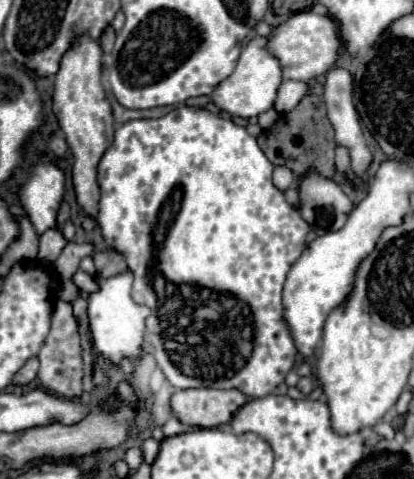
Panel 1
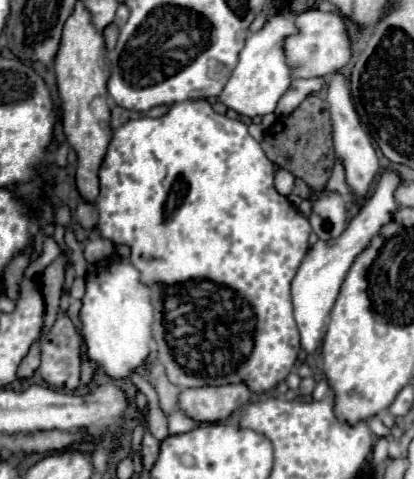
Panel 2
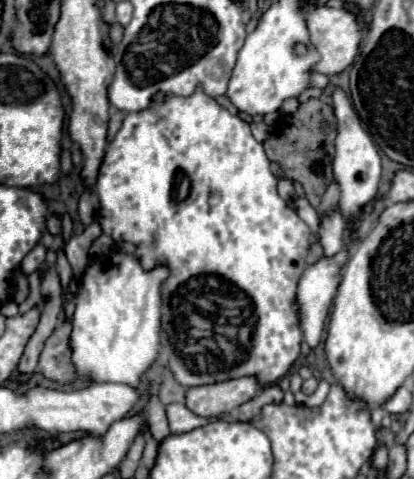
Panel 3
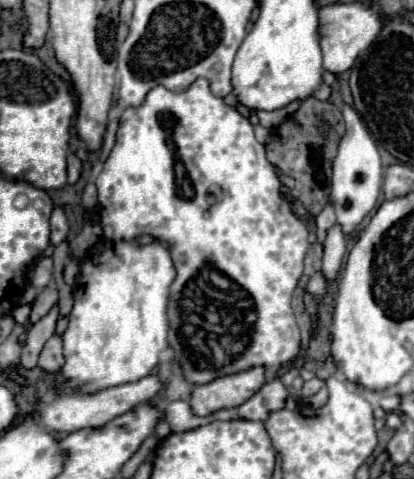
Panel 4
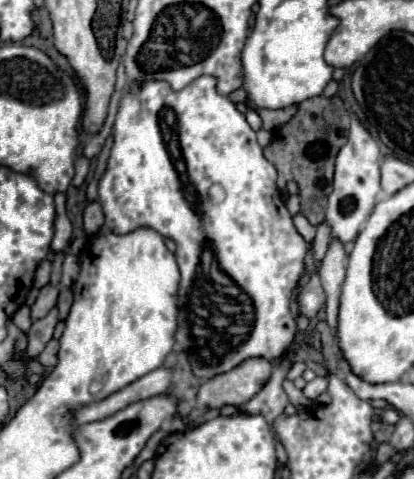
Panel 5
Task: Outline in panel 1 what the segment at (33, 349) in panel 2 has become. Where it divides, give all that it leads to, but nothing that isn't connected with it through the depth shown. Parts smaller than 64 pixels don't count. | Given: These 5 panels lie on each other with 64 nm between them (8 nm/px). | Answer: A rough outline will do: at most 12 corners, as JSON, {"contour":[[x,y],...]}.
{"contour":[[32,356],[14,376],[14,384],[36,378],[38,358]]}

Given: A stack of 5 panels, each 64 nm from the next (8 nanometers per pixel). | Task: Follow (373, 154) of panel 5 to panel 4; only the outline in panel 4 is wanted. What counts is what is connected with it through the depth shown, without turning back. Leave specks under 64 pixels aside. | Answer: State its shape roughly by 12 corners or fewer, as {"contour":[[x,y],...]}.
{"contour":[[354,108],[334,158],[330,204],[346,236],[374,210],[382,160]]}

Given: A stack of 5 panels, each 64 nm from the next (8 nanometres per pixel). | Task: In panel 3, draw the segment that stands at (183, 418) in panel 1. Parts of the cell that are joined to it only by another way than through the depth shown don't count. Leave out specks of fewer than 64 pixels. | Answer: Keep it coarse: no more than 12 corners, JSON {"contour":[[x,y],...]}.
{"contour":[[242,376],[188,388],[198,416],[222,416],[248,402],[262,384]]}

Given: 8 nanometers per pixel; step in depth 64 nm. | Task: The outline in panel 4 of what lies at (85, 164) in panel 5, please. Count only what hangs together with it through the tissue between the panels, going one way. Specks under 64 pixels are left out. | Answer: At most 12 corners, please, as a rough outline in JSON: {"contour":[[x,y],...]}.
{"contour":[[75,154],[67,157],[69,184],[81,175],[82,162]]}

